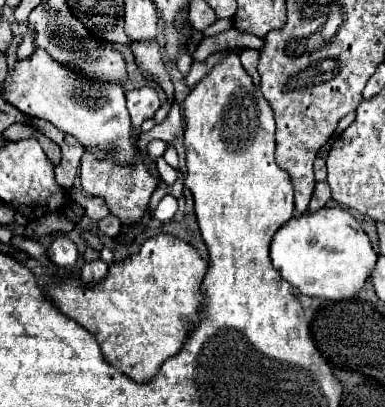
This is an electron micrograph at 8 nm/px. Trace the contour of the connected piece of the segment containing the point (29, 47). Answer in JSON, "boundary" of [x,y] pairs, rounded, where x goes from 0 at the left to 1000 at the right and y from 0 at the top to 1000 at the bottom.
{"boundary":[[[75,71],[70,84],[65,86],[65,96],[60,96],[57,106],[47,115],[42,145],[65,145],[68,140],[75,140],[86,130],[86,125],[86,81]]]}

